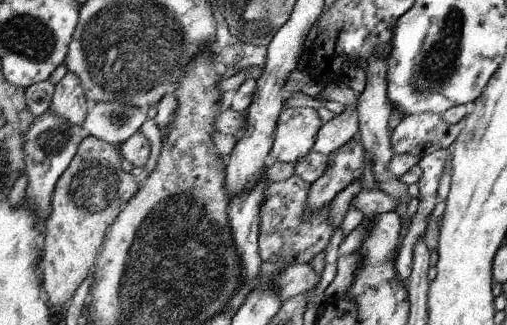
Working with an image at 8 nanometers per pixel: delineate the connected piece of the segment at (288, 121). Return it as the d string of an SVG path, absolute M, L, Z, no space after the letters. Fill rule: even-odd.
M285 107L281 115L268 160L295 163L311 152L323 123L311 107Z

